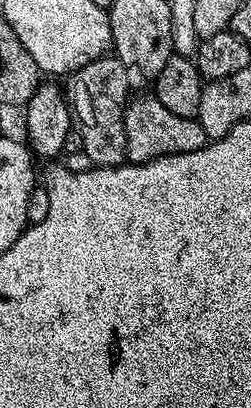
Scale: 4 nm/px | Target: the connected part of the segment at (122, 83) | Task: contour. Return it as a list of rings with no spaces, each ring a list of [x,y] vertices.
[[[102,57],[83,65],[64,80],[63,90],[75,120],[75,129],[82,135],[83,152],[89,156],[93,167],[120,167],[126,162],[125,105],[131,98],[129,75],[131,76],[130,68],[126,67],[120,59]]]

